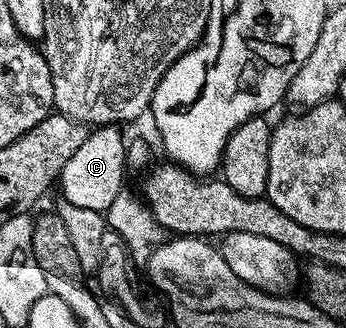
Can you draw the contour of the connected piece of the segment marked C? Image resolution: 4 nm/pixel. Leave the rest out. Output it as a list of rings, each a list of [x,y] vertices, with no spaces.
[[[100,125],[87,135],[80,149],[69,158],[62,170],[59,187],[62,199],[71,205],[94,212],[106,212],[123,191],[123,176],[127,174],[126,139],[116,125]]]

